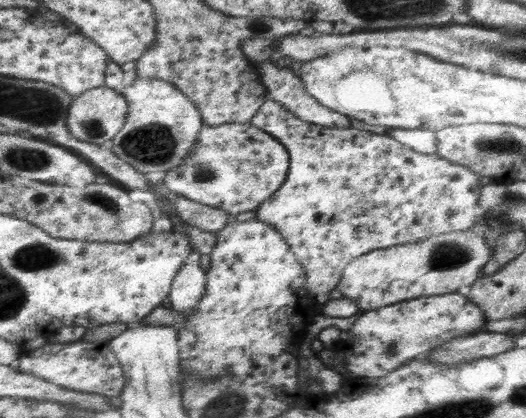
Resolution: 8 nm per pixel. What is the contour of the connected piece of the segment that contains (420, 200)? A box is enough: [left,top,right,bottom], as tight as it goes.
[249,97,482,313]

